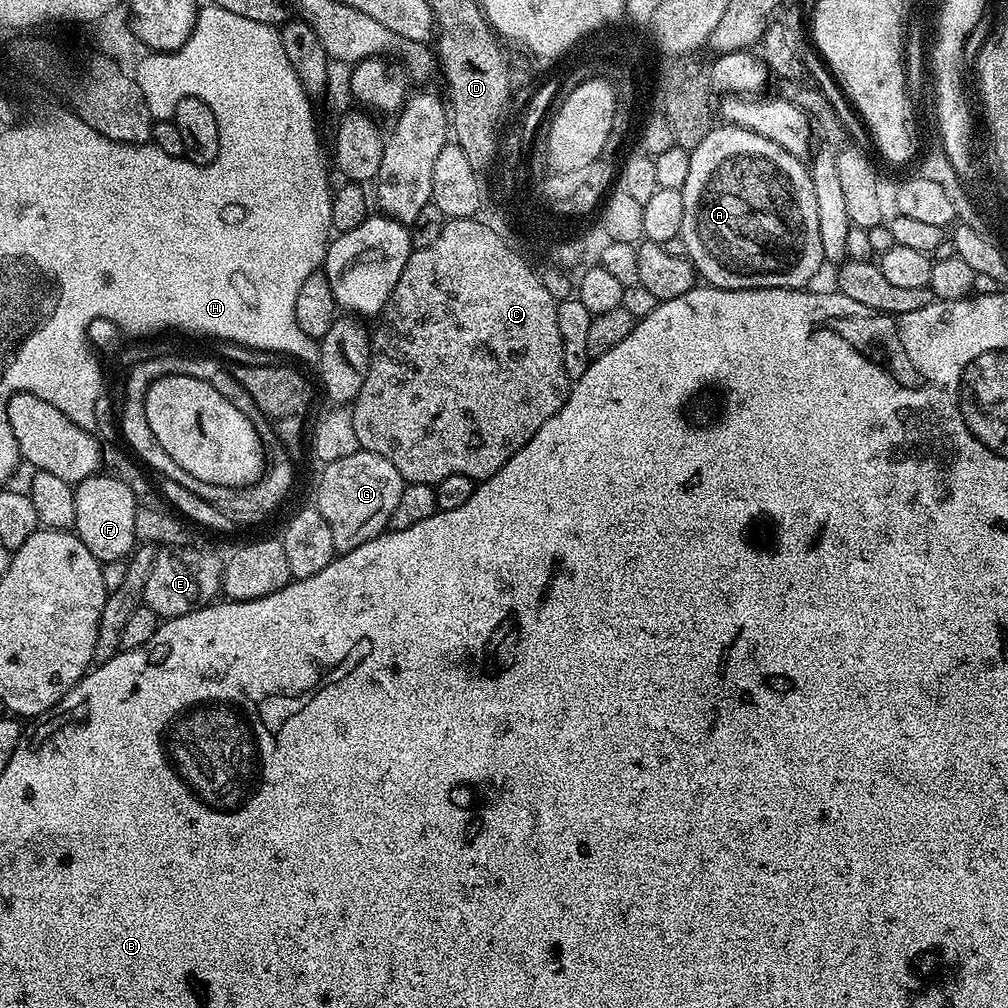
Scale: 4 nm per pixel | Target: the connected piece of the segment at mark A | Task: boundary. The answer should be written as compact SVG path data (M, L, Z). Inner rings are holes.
M721 123L719 126L713 127L706 138L699 143L698 148L691 151L692 157L690 158L690 174L686 174L686 182L683 186L684 205L686 210L682 213L682 230L680 237L686 242L686 250L688 251L687 257L691 260L692 265L696 267L699 279L707 282L713 288L799 288L803 289L816 276L816 271L826 264L824 259L824 251L822 250L822 234L820 233L820 219L818 218L818 198L814 194L814 186L812 185L812 173L806 167L805 161L794 158L794 154L786 154L786 150L782 150L782 146L778 146L778 142L774 142L770 138L762 138L762 134L756 134L754 130L746 128L739 128L733 124Z

